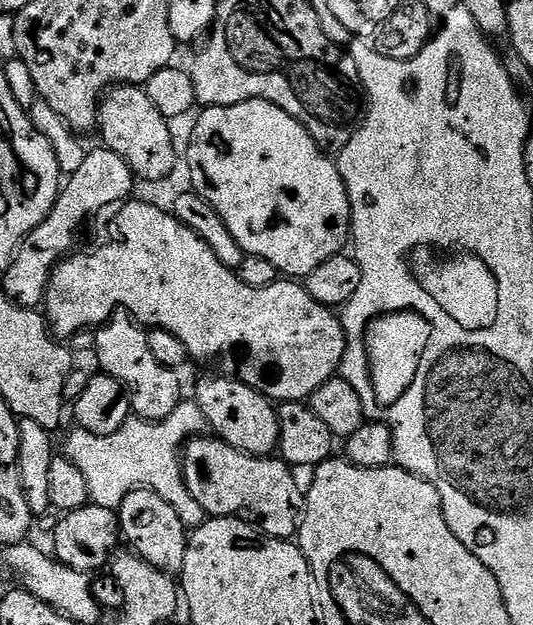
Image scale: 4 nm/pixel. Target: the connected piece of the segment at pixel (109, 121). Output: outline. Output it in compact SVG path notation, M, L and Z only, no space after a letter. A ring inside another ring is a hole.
M122 84L103 97L98 121L103 147L117 152L139 179L141 176L144 180L164 180L175 170L176 144L168 128L171 128L169 121L164 119L158 106L154 106L143 87Z

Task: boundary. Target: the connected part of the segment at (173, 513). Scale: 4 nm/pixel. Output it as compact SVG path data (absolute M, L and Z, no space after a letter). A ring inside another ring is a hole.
M139 488L130 494L120 504L118 509L120 518L120 534L133 553L154 566L159 572L169 574L183 573L188 549L189 529L184 527L182 518L178 518L178 510L166 502L156 492L148 488Z

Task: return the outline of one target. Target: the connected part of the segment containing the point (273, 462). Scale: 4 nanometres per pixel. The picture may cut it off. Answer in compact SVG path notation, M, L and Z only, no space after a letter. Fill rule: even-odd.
M193 438L182 449L182 463L184 466L184 481L190 490L190 494L198 506L209 517L234 516L243 518L249 524L260 529L265 536L274 536L277 540L291 541L299 533L300 523L304 520L304 506L306 492L296 481L297 473L283 459L272 456L251 456L234 446L230 446L225 440L211 438Z

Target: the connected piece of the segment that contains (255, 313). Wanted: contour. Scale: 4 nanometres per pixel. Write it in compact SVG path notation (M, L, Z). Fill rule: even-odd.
M132 198L119 209L120 212L120 244L108 244L105 248L100 248L97 252L92 252L89 256L69 255L60 261L59 266L52 272L52 277L48 283L48 294L46 297L46 319L53 337L71 338L80 332L95 330L101 324L107 322L111 316L117 315L123 310L133 320L139 322L145 329L159 330L174 334L176 338L181 339L182 344L186 346L189 357L196 360L220 360L220 364L225 373L235 374L239 380L246 386L257 388L264 393L269 400L273 402L304 402L307 401L320 386L327 380L333 379L339 373L340 366L344 362L344 351L348 346L348 338L344 333L344 326L341 317L333 309L327 308L322 302L318 302L308 293L307 287L303 283L297 282L292 278L277 279L275 284L265 288L255 288L246 286L239 275L233 269L227 268L210 250L210 246L201 236L194 234L180 220L177 220L171 211L163 212L156 204L147 204L144 200Z

